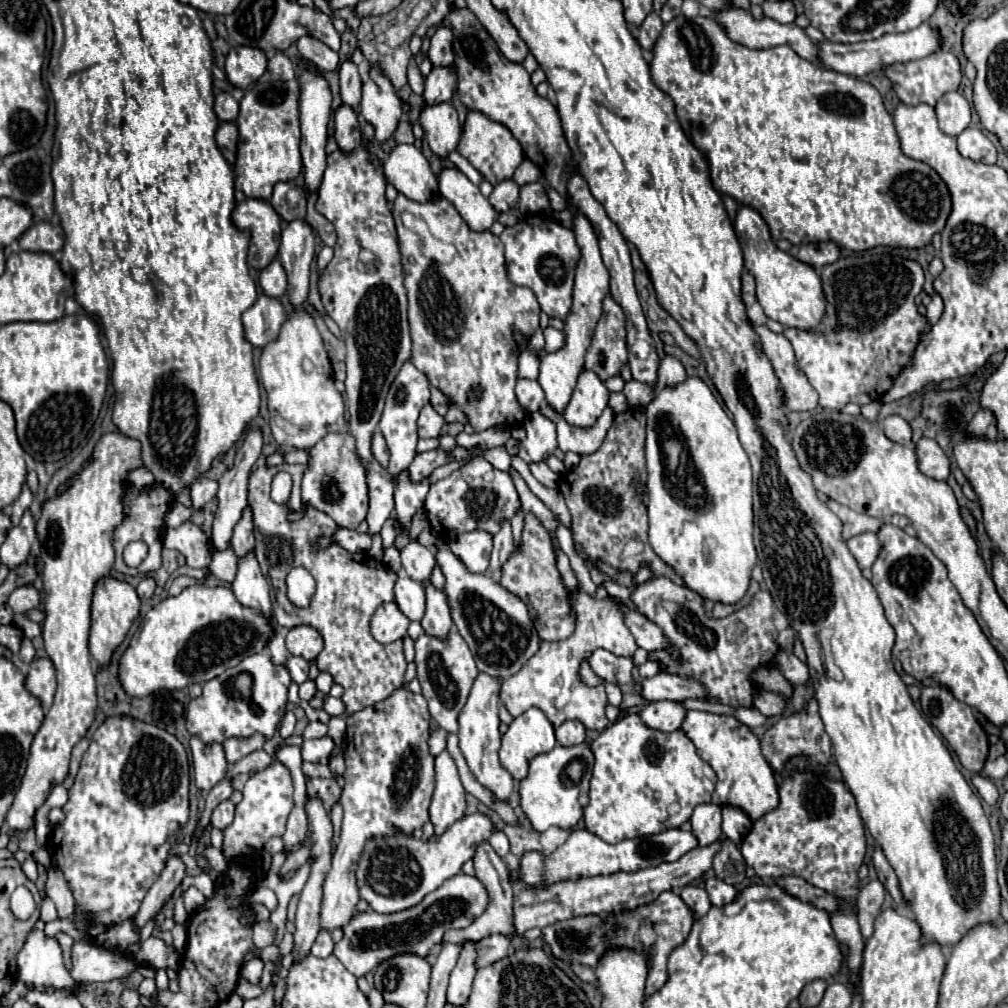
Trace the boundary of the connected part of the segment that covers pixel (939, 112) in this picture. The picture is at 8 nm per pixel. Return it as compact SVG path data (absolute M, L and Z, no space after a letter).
M946 93L938 99L936 103L936 117L940 123L940 129L946 135L960 135L972 121L972 111L970 111L970 103L958 93Z

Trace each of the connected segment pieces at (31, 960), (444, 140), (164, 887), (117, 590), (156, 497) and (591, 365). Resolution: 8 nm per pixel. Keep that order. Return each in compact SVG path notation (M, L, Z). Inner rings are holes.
M34 929L22 951L18 953L18 977L26 985L36 987L56 987L56 989L74 989L74 981L62 965L62 949L56 937L44 935L44 931Z
M452 103L426 105L420 111L420 125L426 131L426 141L438 157L454 151L460 139L460 121Z
M170 857L166 863L166 869L158 877L158 881L150 887L148 895L144 897L136 917L132 919L132 925L136 931L140 931L152 917L156 917L162 909L162 905L168 901L168 897L174 893L174 889L184 879L184 863L178 857Z
M104 577L100 579L94 587L94 595L92 595L92 629L90 629L90 653L92 657L98 661L98 665L106 665L106 661L110 661L114 649L124 641L130 625L134 623L134 619L138 617L138 607L140 607L140 599L134 591L134 587L126 581L114 579L114 577Z
M154 485L154 487L150 487L150 489L144 489L144 491L138 491L138 489L134 489L134 487L128 487L128 491L126 491L126 495L124 495L124 511L126 511L126 519L124 519L124 523L116 529L116 533L114 533L114 549L116 549L116 571L120 571L120 573L124 573L124 575L146 575L146 573L150 573L150 571L156 571L160 565L162 565L162 555L160 555L160 551L162 551L162 535L164 535L164 513L170 509L170 505L172 505L172 495L166 491L166 489L162 489L162 487L158 487L158 485ZM132 541L142 541L142 543L146 543L148 545L148 555L146 555L146 559L138 565L138 567L134 567L134 569L130 569L130 567L126 567L126 563L122 561L122 551L124 551L124 547L128 545L128 543L132 543Z
M608 295L604 299L604 313L596 325L590 349L586 353L586 363L584 367L594 371L602 381L606 381L608 377L614 377L620 373L622 363L626 363L626 315L622 311L622 307L614 301L612 295Z

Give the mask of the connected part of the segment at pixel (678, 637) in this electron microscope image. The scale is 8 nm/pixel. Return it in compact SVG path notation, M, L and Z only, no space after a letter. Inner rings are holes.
M654 577L654 579L648 579L640 585L636 585L630 593L630 599L648 621L652 621L654 625L658 625L664 631L664 635L668 639L670 647L650 651L650 659L656 661L664 673L676 675L676 671L678 671L678 675L682 675L682 677L692 677L692 679L700 681L708 691L706 701L710 701L710 703L722 703L722 705L730 705L730 707L752 707L754 683L750 681L750 675L756 667L774 665L774 655L778 653L778 641L776 641L778 629L774 625L774 605L772 605L772 597L768 591L760 589L746 607L742 607L722 619L708 617L708 613L704 611L704 599L688 587L680 587L680 585L672 583L668 577Z

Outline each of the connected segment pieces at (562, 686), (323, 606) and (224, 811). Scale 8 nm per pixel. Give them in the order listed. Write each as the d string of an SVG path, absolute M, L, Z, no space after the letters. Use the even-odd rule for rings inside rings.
M578 589L572 593L570 599L574 613L576 613L576 631L564 639L564 641L542 641L538 653L530 657L524 667L514 673L510 679L502 683L500 701L506 705L512 717L522 715L522 711L530 707L538 707L546 713L550 723L554 727L562 725L568 719L578 719L586 729L602 731L602 727L608 725L608 719L604 715L604 707L608 703L604 687L586 687L578 677L578 667L582 659L590 657L590 651L606 649L614 655L626 655L632 657L638 645L634 643L634 637L630 635L630 629L622 623L622 613L610 599L598 601L592 599L586 591Z
M276 465L276 467L258 467L252 471L248 479L248 505L252 509L252 521L254 521L254 537L256 547L254 555L260 563L260 569L270 579L274 593L276 593L276 605L274 605L274 617L276 621L286 627L298 627L298 625L310 625L320 631L324 637L324 651L318 655L316 665L320 671L328 671L336 683L344 687L342 703L344 703L344 715L352 715L360 711L362 707L374 705L382 699L386 699L392 691L400 689L404 685L404 673L406 673L406 659L402 653L402 639L382 645L378 643L370 633L370 619L374 611L386 603L394 601L394 583L396 573L390 571L382 561L374 559L368 553L350 553L342 549L338 543L330 543L326 549L316 551L314 549L314 537L330 537L338 531L338 525L332 517L326 513L306 507L306 517L300 521L290 523L286 519L288 509L302 509L300 499L300 483L302 475L308 469L308 465ZM278 471L288 471L292 475L294 487L288 505L278 505L270 499L270 483ZM302 565L308 569L316 581L316 591L312 595L312 601L308 607L296 607L286 597L286 575L292 567Z
M226 799L212 811L210 823L216 829L226 829L232 823L232 819L234 819L234 803L230 799Z

